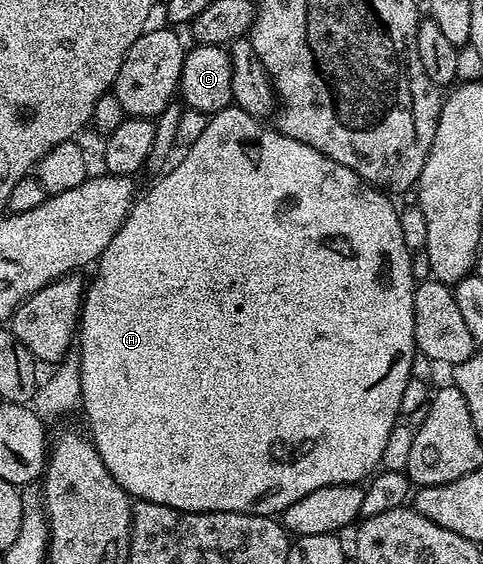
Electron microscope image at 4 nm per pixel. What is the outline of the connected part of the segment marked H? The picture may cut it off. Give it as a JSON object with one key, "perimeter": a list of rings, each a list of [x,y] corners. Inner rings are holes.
{"perimeter":[[[232,106],[214,113],[210,117],[209,127],[201,133],[201,138],[186,149],[179,161],[176,159],[158,177],[159,180],[147,193],[140,195],[131,205],[131,213],[125,218],[121,230],[113,234],[113,242],[99,255],[94,265],[95,277],[91,284],[86,285],[83,306],[77,329],[77,355],[81,370],[81,390],[83,391],[82,415],[87,415],[87,428],[91,441],[95,443],[97,454],[101,454],[101,462],[105,462],[105,470],[113,474],[113,478],[127,491],[127,495],[136,501],[148,500],[161,506],[176,508],[182,512],[244,512],[246,516],[270,516],[282,514],[297,498],[305,498],[305,494],[313,494],[313,490],[338,484],[359,484],[366,481],[382,465],[385,454],[385,442],[389,434],[397,426],[397,418],[401,413],[401,393],[405,391],[408,380],[412,379],[411,367],[415,364],[417,349],[413,326],[413,294],[417,276],[411,273],[412,249],[405,246],[405,238],[401,238],[400,209],[391,205],[392,197],[386,191],[362,180],[357,173],[349,170],[349,166],[341,166],[341,162],[333,162],[325,154],[313,150],[313,146],[305,146],[305,142],[297,142],[274,127],[259,128],[260,121],[238,106]]]}

